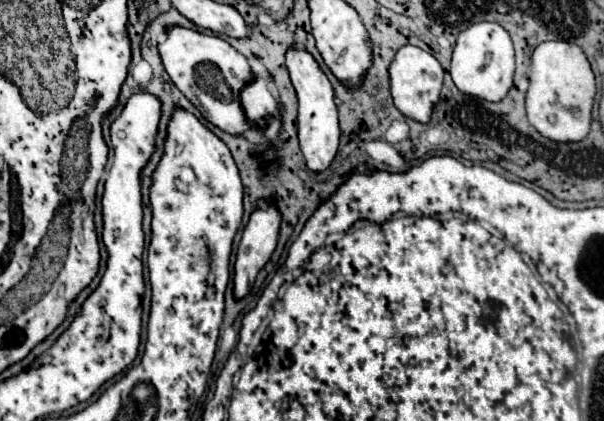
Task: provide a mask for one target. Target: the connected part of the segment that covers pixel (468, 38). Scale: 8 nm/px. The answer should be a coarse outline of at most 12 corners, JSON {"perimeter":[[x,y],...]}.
{"perimeter":[[479,22],[457,36],[449,74],[499,102],[513,86],[513,42]]}

